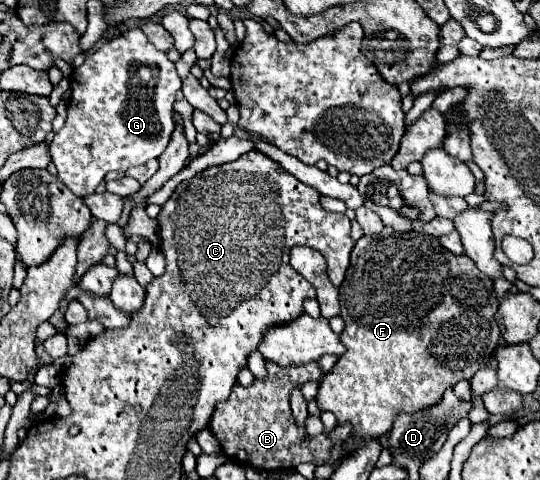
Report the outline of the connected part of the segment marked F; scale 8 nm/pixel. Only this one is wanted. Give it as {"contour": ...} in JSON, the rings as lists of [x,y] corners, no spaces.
{"contour":[[[386,227],[380,235],[358,239],[350,253],[346,279],[340,285],[340,317],[344,319],[340,339],[348,351],[320,383],[320,411],[334,413],[338,425],[350,423],[354,437],[376,439],[392,429],[400,413],[438,405],[444,391],[464,379],[462,369],[484,367],[488,353],[500,345],[496,309],[498,297],[492,281],[476,269],[470,257],[448,253],[436,237],[422,231],[396,233]]]}

